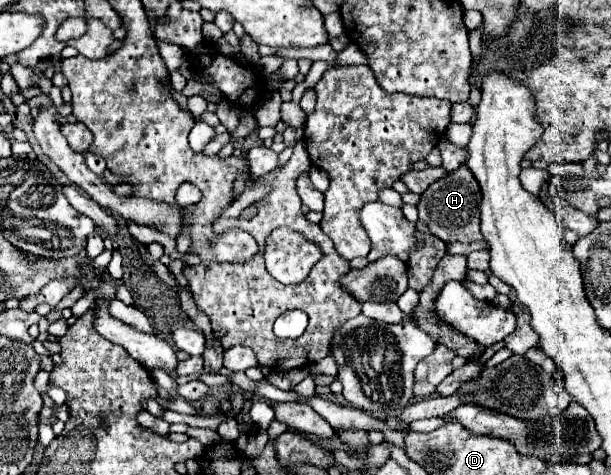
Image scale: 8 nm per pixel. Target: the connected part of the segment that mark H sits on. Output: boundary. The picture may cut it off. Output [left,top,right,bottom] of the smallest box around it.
[418,165,484,243]

